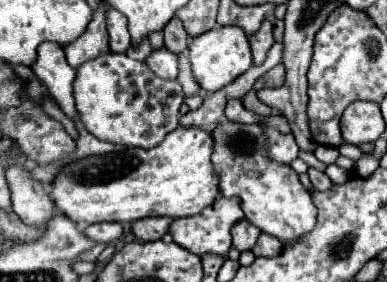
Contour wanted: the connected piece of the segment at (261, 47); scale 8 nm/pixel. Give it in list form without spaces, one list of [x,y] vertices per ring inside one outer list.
[[[266,19],[266,21],[262,23],[262,27],[258,29],[258,33],[256,33],[256,35],[250,35],[248,41],[250,41],[250,47],[252,47],[254,65],[262,65],[264,59],[266,59],[268,49],[274,45],[274,39],[272,39],[272,23],[270,23],[270,19]]]

